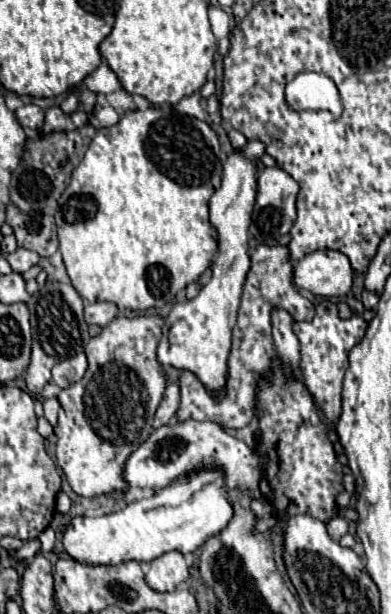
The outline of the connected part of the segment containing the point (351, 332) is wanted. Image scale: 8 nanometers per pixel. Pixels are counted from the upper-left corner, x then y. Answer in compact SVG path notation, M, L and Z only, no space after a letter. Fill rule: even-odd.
M320 301L316 305L316 315L312 321L294 323L294 333L300 341L300 369L302 369L302 381L308 389L308 393L314 397L314 403L322 411L326 421L336 423L342 411L342 377L346 373L346 361L348 351L362 341L366 333L368 323L362 317L352 319L340 319L336 305L330 301Z

